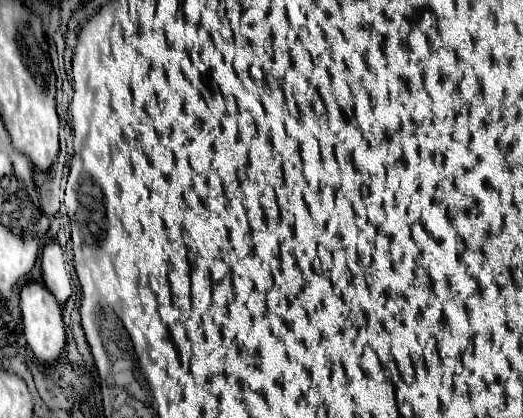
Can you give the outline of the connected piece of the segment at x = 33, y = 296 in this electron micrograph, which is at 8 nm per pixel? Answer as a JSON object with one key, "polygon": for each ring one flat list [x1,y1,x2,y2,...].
{"polygon":[[30,282,20,290,20,308,22,308,22,324,24,324,24,336,34,352,34,356,42,364,52,364,58,360,66,346,66,334,62,324,62,310,58,300,48,292,48,288,40,282]]}

